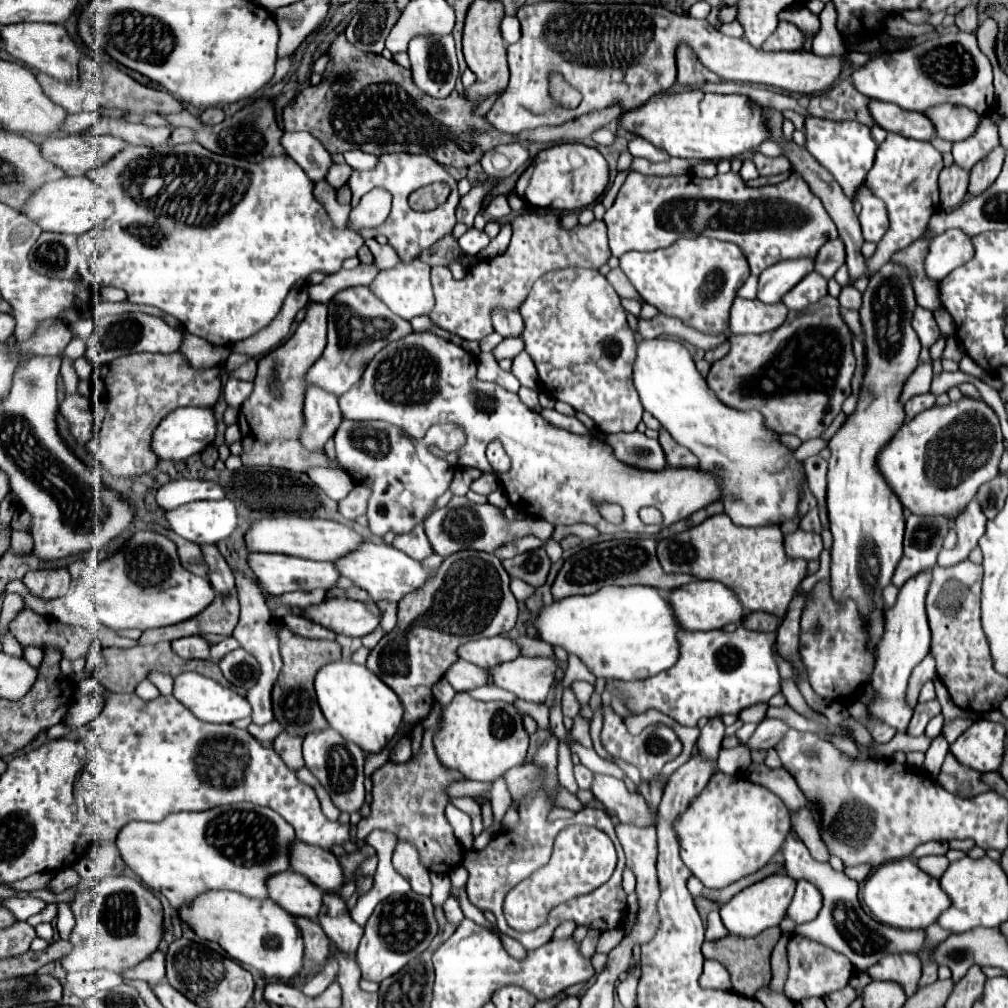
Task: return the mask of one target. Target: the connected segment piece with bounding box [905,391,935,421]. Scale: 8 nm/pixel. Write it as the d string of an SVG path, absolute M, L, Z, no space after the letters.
M929 391L929 393L923 393L923 395L915 395L911 397L907 403L905 403L905 411L907 411L907 421L913 419L917 413L929 409L935 405L935 395Z

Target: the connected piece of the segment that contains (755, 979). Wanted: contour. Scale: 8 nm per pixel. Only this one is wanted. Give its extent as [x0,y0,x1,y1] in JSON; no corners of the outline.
[703,927,781,997]

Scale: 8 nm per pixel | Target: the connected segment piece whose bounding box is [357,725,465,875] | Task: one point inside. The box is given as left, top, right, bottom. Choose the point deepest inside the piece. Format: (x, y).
(409, 800)

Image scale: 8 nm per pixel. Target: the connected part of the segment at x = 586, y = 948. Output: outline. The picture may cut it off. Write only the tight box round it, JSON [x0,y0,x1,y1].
[579,930,600,957]

